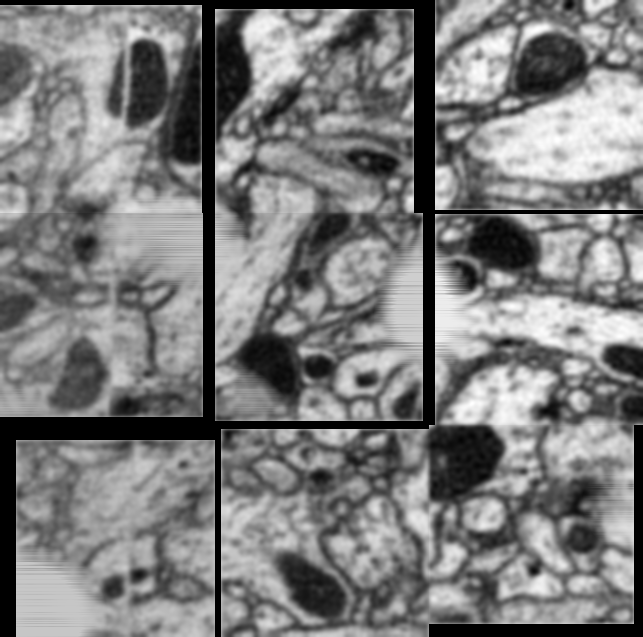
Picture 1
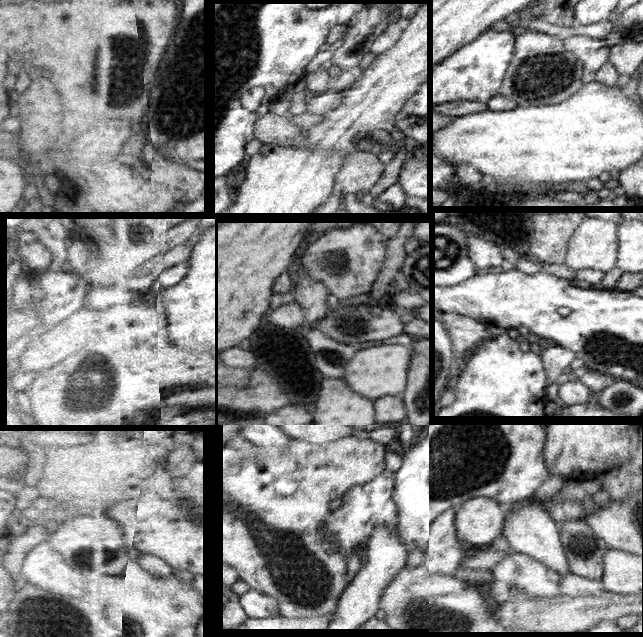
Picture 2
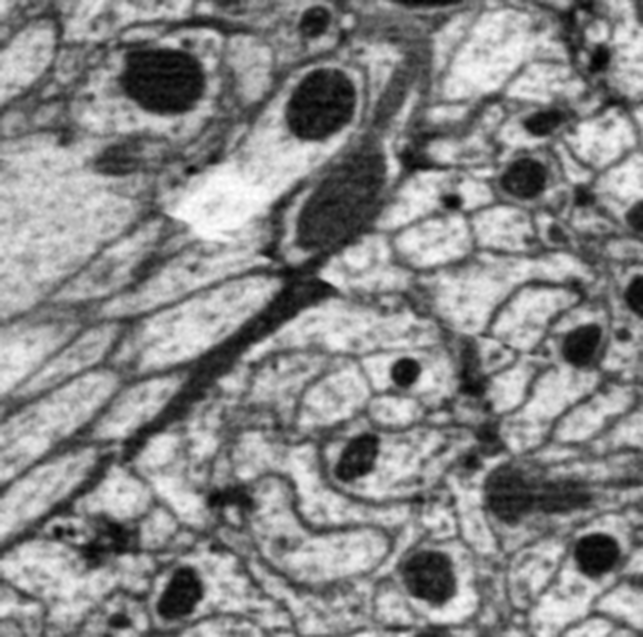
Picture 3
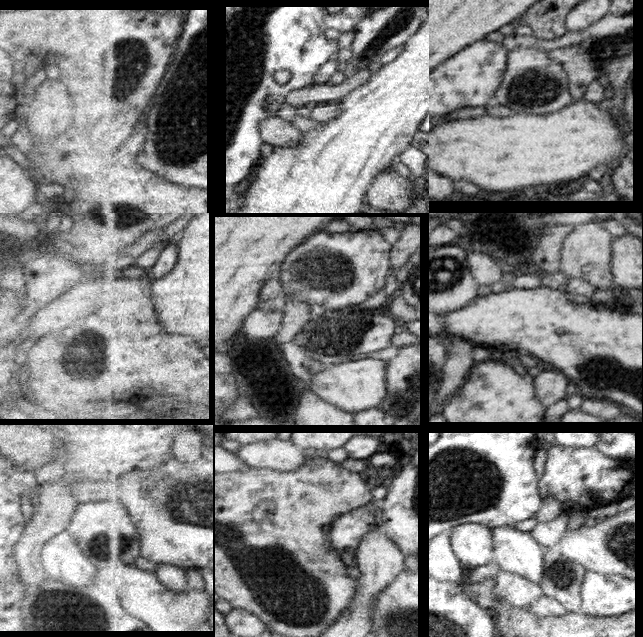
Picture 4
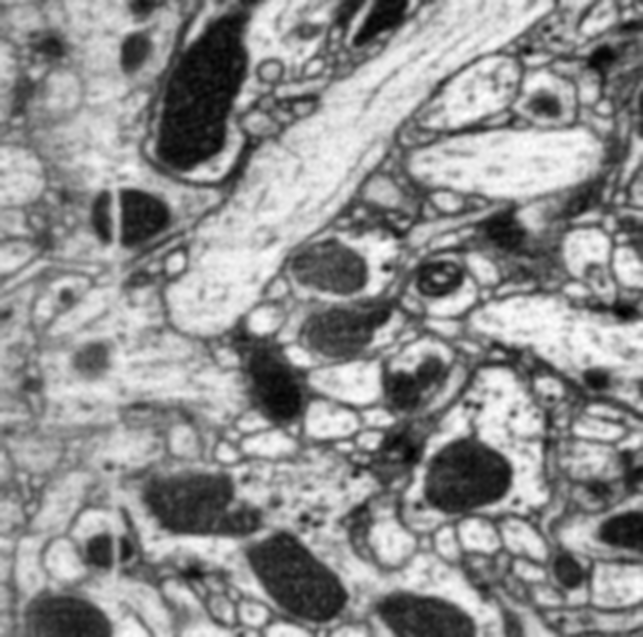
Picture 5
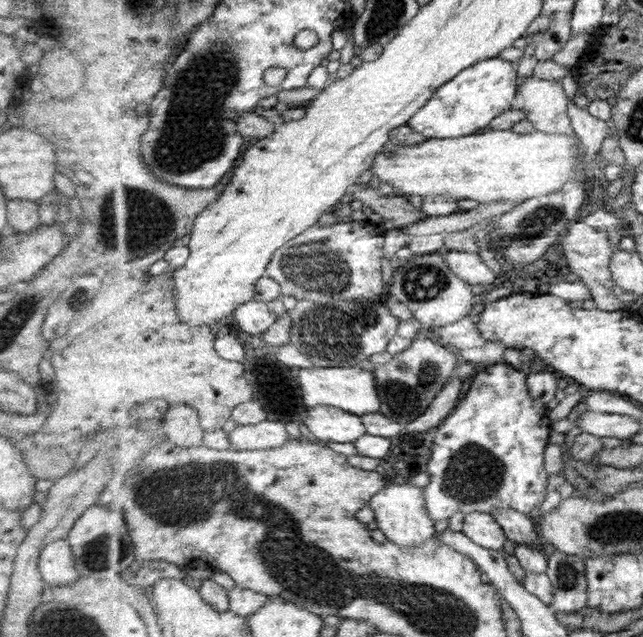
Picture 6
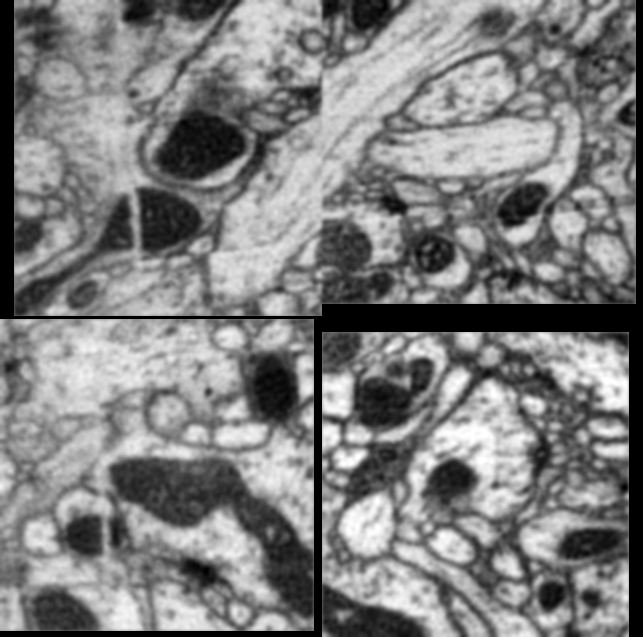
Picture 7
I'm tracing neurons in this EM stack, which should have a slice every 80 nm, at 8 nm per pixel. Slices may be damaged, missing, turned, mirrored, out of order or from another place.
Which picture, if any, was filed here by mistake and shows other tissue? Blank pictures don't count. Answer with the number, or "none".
3

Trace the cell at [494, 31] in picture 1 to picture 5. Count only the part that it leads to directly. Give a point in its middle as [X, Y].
[490, 86]

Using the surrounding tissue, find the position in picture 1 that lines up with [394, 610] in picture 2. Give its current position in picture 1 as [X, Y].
[417, 631]

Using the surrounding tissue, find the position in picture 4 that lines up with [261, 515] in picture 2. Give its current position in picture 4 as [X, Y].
[240, 539]

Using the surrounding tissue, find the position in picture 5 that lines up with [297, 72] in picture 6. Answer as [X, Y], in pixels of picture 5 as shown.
[292, 66]

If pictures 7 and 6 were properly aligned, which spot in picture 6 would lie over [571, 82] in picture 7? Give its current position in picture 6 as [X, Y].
[561, 100]

